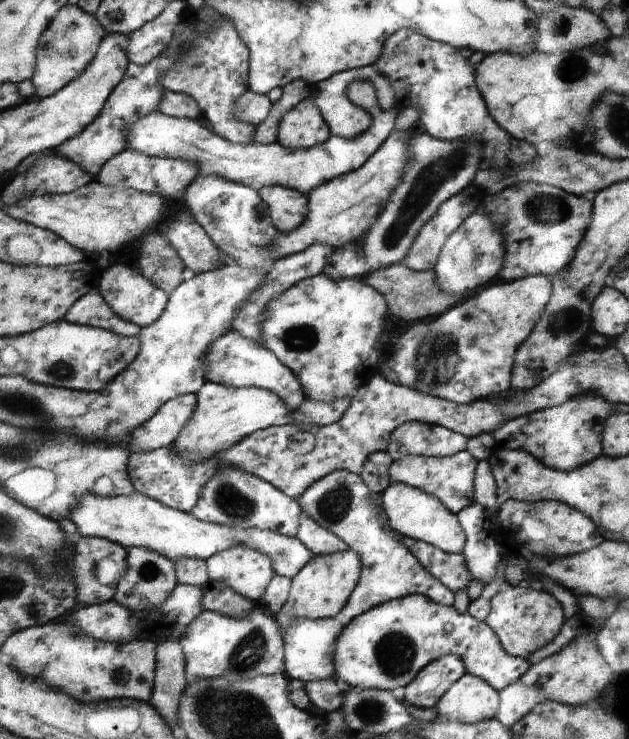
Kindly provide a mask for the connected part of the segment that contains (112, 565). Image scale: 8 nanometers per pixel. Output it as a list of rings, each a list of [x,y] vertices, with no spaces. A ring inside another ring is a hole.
[[[80,535],[74,544],[73,556],[70,562],[74,564],[76,603],[88,606],[114,600],[116,586],[126,574],[127,549],[106,538]]]

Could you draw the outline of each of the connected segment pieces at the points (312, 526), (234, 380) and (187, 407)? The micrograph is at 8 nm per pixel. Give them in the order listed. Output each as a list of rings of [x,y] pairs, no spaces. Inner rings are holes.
[[[306,514],[300,516],[299,534],[300,540],[306,544],[314,554],[334,554],[348,550],[346,543],[342,542],[335,534],[322,528],[317,522]]]
[[[235,330],[215,340],[211,345],[207,360],[204,362],[204,370],[206,382],[216,382],[234,388],[258,387],[275,392],[276,396],[287,404],[288,410],[296,410],[304,404],[306,394],[303,392],[299,377],[271,349],[248,340],[248,337]]]
[[[186,393],[167,400],[147,423],[132,432],[127,441],[130,451],[150,452],[170,447],[184,424],[192,418],[196,402],[195,393]]]

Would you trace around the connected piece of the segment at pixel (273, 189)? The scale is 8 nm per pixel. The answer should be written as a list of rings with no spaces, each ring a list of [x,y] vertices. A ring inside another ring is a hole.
[[[267,186],[259,190],[259,195],[268,205],[272,224],[280,233],[296,230],[308,216],[308,198],[304,193],[284,186]]]

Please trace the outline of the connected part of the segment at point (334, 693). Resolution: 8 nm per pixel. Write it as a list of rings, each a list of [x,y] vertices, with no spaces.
[[[335,680],[308,681],[304,683],[306,696],[310,698],[311,704],[325,715],[341,710],[342,702],[344,702],[344,692],[348,687]]]

